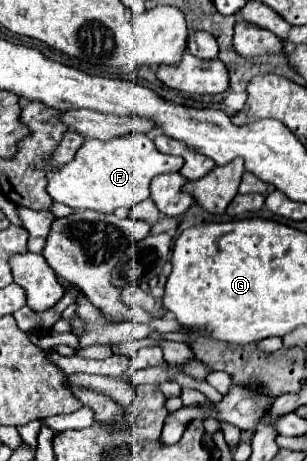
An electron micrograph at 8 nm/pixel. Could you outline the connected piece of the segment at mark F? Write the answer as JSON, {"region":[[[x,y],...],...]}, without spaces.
{"region":[[[143,133],[115,137],[111,141],[85,139],[77,157],[55,173],[47,173],[47,193],[53,201],[73,209],[113,213],[117,207],[133,209],[149,197],[149,183],[159,173],[175,173],[183,167],[183,157],[161,153]]]}

